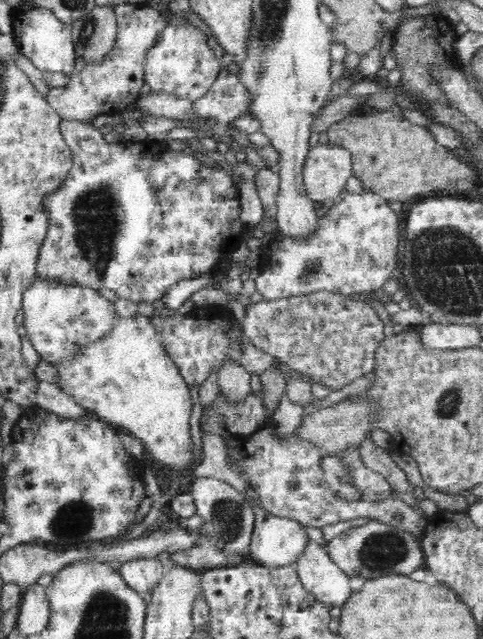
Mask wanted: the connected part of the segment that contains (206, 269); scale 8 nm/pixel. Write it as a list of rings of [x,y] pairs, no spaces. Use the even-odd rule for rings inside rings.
[[[62,120],[61,134],[64,135],[64,140],[71,150],[73,163],[70,174],[64,180],[64,184],[54,194],[47,196],[44,202],[50,222],[46,238],[42,244],[42,248],[40,248],[37,278],[48,282],[59,282],[64,286],[84,286],[93,288],[94,290],[108,288],[116,296],[119,296],[120,299],[128,299],[135,303],[146,302],[152,304],[155,300],[161,300],[172,285],[184,280],[200,278],[204,274],[212,272],[212,268],[216,266],[216,262],[228,256],[231,249],[228,242],[232,238],[234,240],[240,239],[240,234],[243,230],[239,226],[239,214],[241,213],[240,197],[238,196],[235,184],[224,169],[207,162],[205,159],[199,160],[182,151],[172,150],[165,143],[158,141],[148,140],[140,147],[138,152],[133,152],[132,144],[122,144],[122,142],[108,143],[104,140],[104,135],[98,128],[86,122]]]

